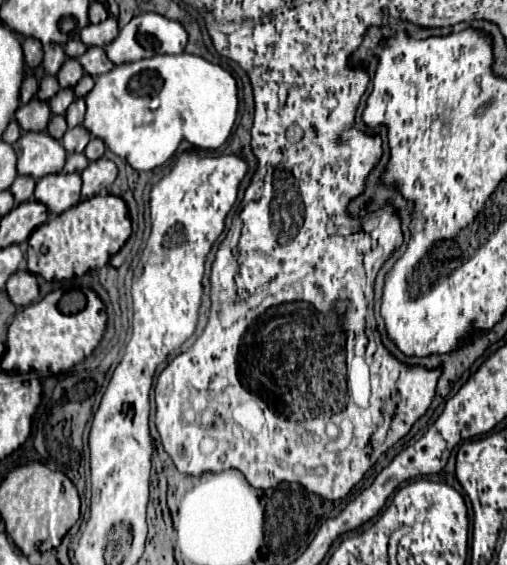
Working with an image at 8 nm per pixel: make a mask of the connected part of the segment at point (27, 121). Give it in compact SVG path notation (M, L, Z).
M32 98L28 104L24 104L16 110L16 120L18 120L20 128L26 132L28 130L34 130L34 132L46 130L48 120L50 120L50 108L46 102Z

